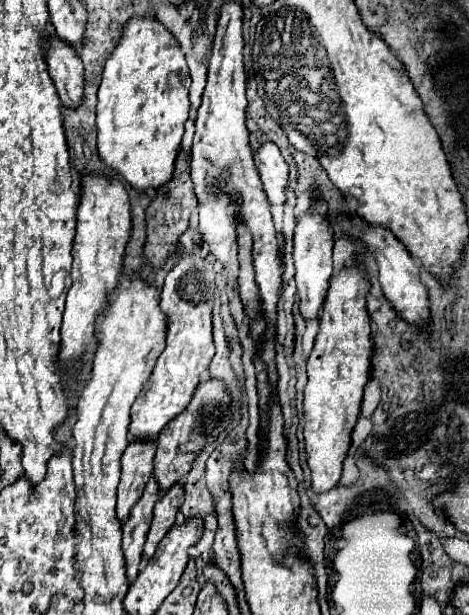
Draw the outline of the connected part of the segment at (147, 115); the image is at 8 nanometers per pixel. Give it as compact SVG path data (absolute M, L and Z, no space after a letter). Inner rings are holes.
M134 17L126 23L118 47L106 61L98 89L98 155L106 167L116 171L136 191L158 189L170 181L174 161L182 143L184 123L190 113L190 69L174 35L152 17Z

